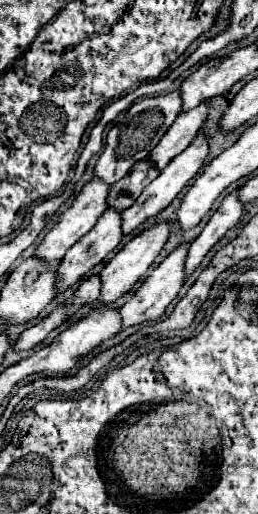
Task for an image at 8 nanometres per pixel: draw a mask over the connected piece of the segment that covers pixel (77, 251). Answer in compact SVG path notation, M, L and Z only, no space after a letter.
M109 207L89 235L83 235L61 261L57 289L65 291L69 285L85 277L95 265L99 265L107 253L111 253L123 239L121 231L121 211Z

